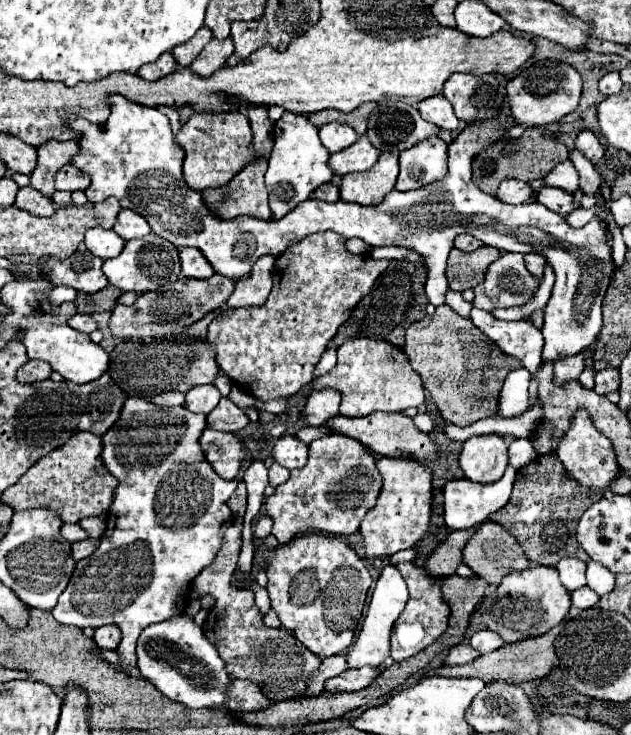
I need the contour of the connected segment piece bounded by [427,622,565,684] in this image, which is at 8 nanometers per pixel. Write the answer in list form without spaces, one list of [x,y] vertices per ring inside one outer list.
[[[561,622],[559,626],[551,628],[549,632],[535,636],[535,638],[527,638],[515,644],[503,644],[501,648],[485,654],[483,658],[463,664],[463,666],[441,666],[437,670],[429,670],[427,676],[431,674],[441,674],[441,676],[463,676],[463,678],[481,678],[483,682],[491,684],[497,680],[505,680],[511,684],[521,684],[521,682],[533,682],[533,680],[541,680],[545,676],[551,674],[551,670],[557,664],[557,654],[555,654],[555,638],[561,634],[565,622]]]

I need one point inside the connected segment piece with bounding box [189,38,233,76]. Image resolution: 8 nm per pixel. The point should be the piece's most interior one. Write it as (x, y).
(215, 54)

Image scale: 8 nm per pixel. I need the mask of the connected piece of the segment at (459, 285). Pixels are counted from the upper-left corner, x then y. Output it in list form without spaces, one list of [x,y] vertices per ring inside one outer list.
[[[481,246],[473,252],[461,252],[457,248],[449,254],[449,266],[447,266],[447,280],[451,290],[467,290],[475,288],[483,282],[487,266],[493,264],[501,252],[493,246]]]

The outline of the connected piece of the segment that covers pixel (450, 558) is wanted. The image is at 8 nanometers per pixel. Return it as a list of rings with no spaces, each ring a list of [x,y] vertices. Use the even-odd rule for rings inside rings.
[[[477,528],[471,530],[455,530],[449,534],[449,538],[435,548],[435,552],[429,556],[425,570],[433,576],[451,576],[455,574],[457,566],[463,564],[463,548],[467,540],[475,534]]]

